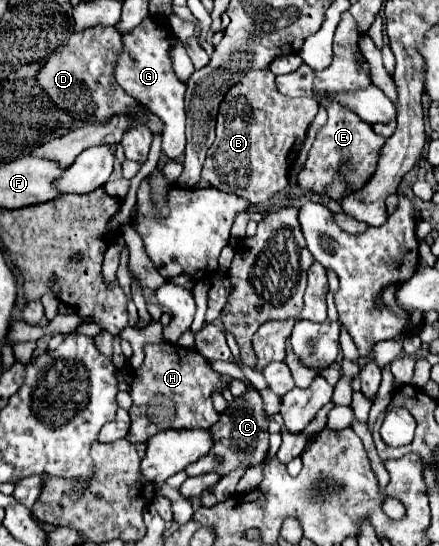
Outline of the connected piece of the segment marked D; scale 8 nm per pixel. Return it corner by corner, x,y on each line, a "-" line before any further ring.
92,26
74,32
64,46
64,50
52,56
38,74
38,86
54,100
58,108
74,116
76,120
86,120
94,116
96,120
108,120
114,114
136,114
142,116
144,108
130,98
114,78
116,56
122,50
122,36
114,26

